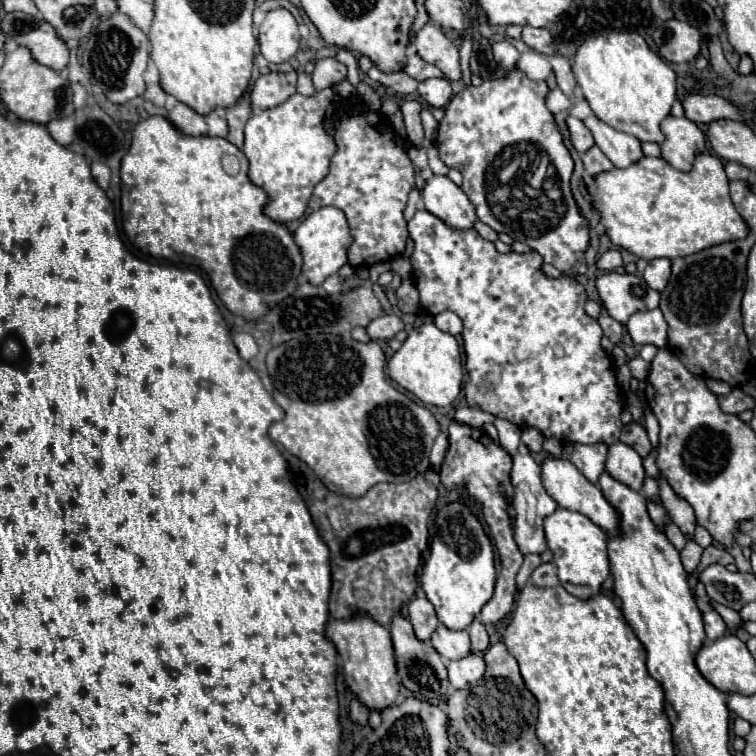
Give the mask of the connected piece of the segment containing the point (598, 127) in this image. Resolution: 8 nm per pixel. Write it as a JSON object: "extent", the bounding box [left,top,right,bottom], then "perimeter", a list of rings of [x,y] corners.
{"extent":[584,115,644,167],"perimeter":[[[596,115],[584,119],[584,125],[594,135],[596,145],[604,151],[604,155],[614,163],[614,167],[628,167],[644,153],[640,151],[640,141],[628,133],[616,131],[614,127],[600,121]]]}

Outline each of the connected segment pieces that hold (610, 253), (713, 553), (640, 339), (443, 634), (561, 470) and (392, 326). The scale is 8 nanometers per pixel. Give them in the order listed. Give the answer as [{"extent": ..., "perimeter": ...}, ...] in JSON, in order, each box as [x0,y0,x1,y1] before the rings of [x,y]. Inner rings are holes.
[{"extent":[596,249,622,271],"perimeter":[[[608,249],[606,253],[600,255],[600,259],[596,261],[596,265],[602,271],[614,271],[614,269],[622,267],[622,255],[620,255],[618,249]]]},{"extent":[697,544,734,573],"perimeter":[[[711,544],[704,549],[697,571],[701,573],[711,563],[728,566],[734,563],[734,559],[725,549],[717,548]]]},{"extent":[626,309,666,347],"perimeter":[[[652,309],[652,311],[636,311],[628,323],[626,329],[632,337],[634,343],[638,345],[656,345],[656,347],[666,347],[666,321],[660,309]]]},{"extent":[430,623,470,659],"perimeter":[[[442,623],[436,627],[436,631],[432,633],[430,643],[434,645],[434,649],[444,657],[444,659],[458,659],[460,655],[468,655],[470,651],[470,639],[466,631],[454,631],[444,627]]]},{"extent":[540,457,620,535],"perimeter":[[[544,457],[542,459],[542,465],[540,465],[540,475],[542,475],[542,483],[544,483],[544,489],[548,491],[548,495],[564,509],[570,509],[570,511],[578,511],[582,515],[586,515],[588,519],[592,519],[598,527],[602,527],[608,535],[618,535],[620,529],[618,529],[618,515],[616,511],[612,509],[612,505],[604,499],[602,491],[590,483],[570,461],[566,459],[558,459],[558,457]]]},{"extent":[366,313,404,339],"perimeter":[[[384,313],[368,323],[366,333],[370,339],[392,339],[400,329],[404,329],[402,319],[394,313]]]}]

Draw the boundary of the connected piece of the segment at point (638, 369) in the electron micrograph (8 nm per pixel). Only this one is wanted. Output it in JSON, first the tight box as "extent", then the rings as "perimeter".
{"extent":[628,355,650,381],"perimeter":[[[637,355],[628,361],[628,366],[633,377],[640,381],[646,380],[649,373],[650,363],[644,361],[639,355]]]}

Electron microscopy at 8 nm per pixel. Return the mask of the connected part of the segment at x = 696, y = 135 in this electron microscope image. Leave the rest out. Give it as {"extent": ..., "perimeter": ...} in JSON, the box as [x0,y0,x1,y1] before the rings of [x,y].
{"extent":[660,115,706,171],"perimeter":[[[672,115],[660,123],[660,129],[666,137],[660,143],[662,159],[678,171],[690,171],[696,153],[702,153],[706,147],[706,135],[696,123]]]}

